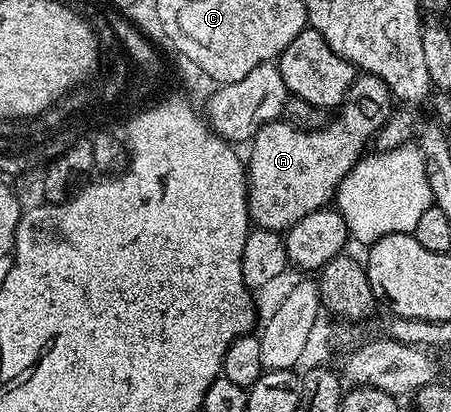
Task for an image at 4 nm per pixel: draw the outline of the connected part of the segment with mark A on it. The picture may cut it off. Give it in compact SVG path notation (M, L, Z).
M360 73L349 88L343 105L338 107L339 119L328 121L320 130L298 130L286 120L265 123L249 142L251 155L246 155L247 172L247 213L254 225L260 230L286 232L292 224L301 220L301 216L309 216L309 212L330 207L341 180L364 157L365 151L372 145L379 129L389 120L393 112L391 90L377 76Z

